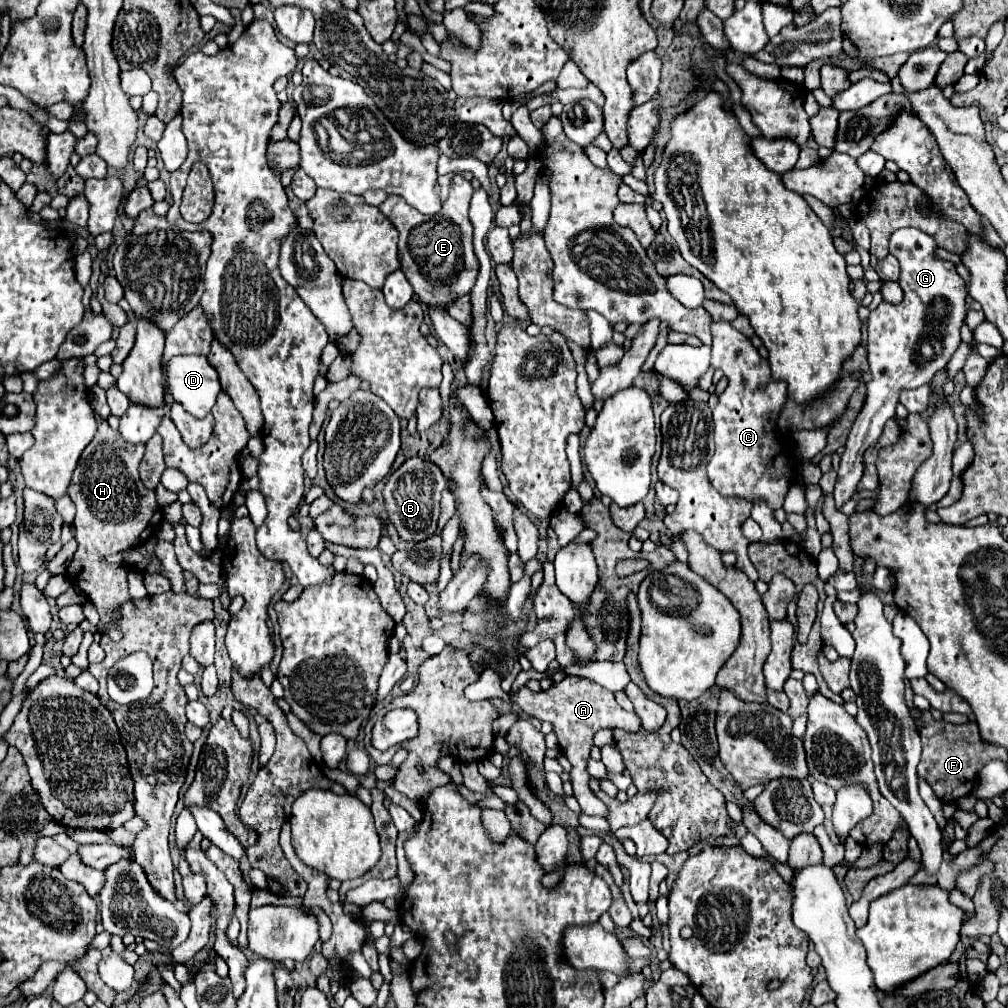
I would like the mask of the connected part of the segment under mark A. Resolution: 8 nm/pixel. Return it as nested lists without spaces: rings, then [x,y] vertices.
[[[565,676],[561,682],[555,682],[549,690],[533,692],[527,686],[523,686],[517,692],[510,692],[509,694],[513,702],[525,714],[539,718],[541,722],[551,722],[553,724],[553,732],[559,738],[561,752],[567,756],[567,760],[573,766],[573,770],[571,770],[573,796],[577,799],[579,806],[581,806],[581,812],[583,814],[591,814],[591,816],[607,816],[607,808],[603,806],[603,802],[599,802],[593,796],[593,792],[587,786],[589,774],[585,772],[585,766],[589,762],[589,752],[591,752],[591,746],[593,746],[593,736],[601,728],[609,728],[609,730],[621,728],[621,730],[627,730],[627,732],[639,732],[639,728],[641,728],[639,716],[635,712],[623,710],[615,702],[613,692],[605,690],[597,682],[593,682],[589,678],[583,678],[583,676]]]

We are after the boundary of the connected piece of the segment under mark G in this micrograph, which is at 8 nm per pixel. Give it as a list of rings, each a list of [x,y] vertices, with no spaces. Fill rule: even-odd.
[[[903,228],[891,236],[889,252],[901,264],[899,284],[905,296],[903,302],[897,306],[881,302],[867,320],[867,358],[873,378],[865,384],[865,402],[855,418],[855,424],[851,426],[845,452],[841,456],[841,466],[837,470],[839,476],[833,490],[837,508],[849,502],[855,494],[857,484],[863,476],[863,452],[877,442],[885,422],[895,416],[899,392],[903,388],[918,388],[929,384],[933,374],[947,366],[949,358],[961,342],[959,326],[967,314],[967,284],[955,272],[955,264],[935,258],[935,248],[935,240],[915,228]],[[939,310],[943,310],[941,318],[937,318]]]

